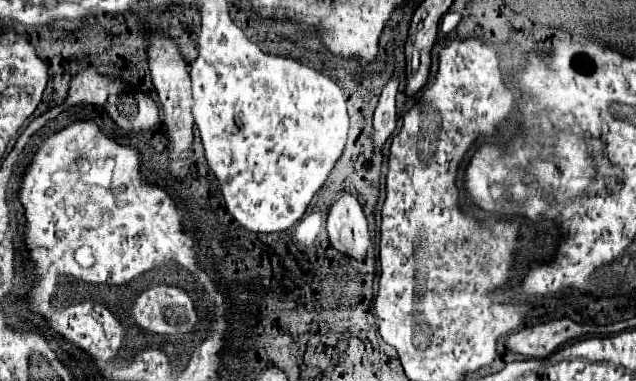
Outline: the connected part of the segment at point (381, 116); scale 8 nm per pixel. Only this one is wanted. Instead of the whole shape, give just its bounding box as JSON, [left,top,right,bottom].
[373,77,397,149]

